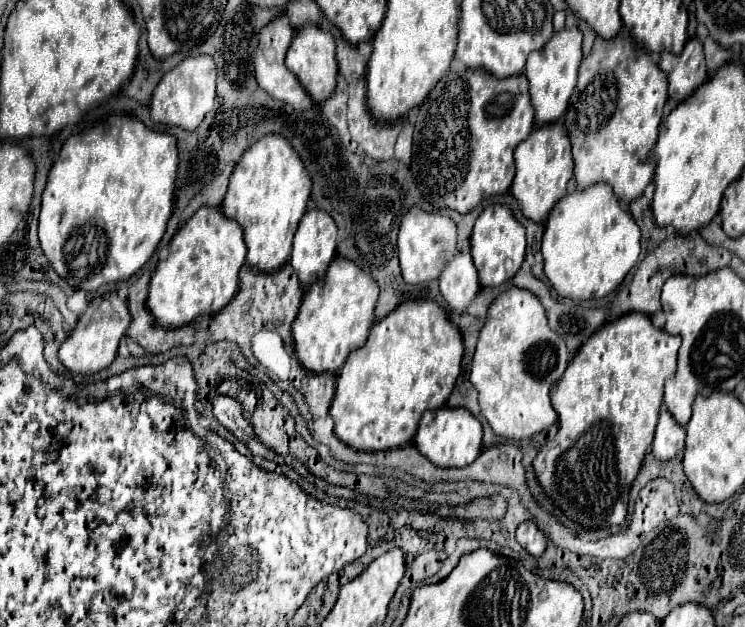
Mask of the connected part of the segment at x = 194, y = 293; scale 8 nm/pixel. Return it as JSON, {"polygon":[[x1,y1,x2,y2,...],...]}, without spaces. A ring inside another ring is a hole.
{"polygon":[[202,208,176,232,172,242,168,244,168,256,158,262,156,272,150,280,146,306,150,308,156,322,166,328,180,328,190,324,198,316,218,314,236,294,238,272,244,260,246,260,246,244,238,222,228,220,220,208]]}

